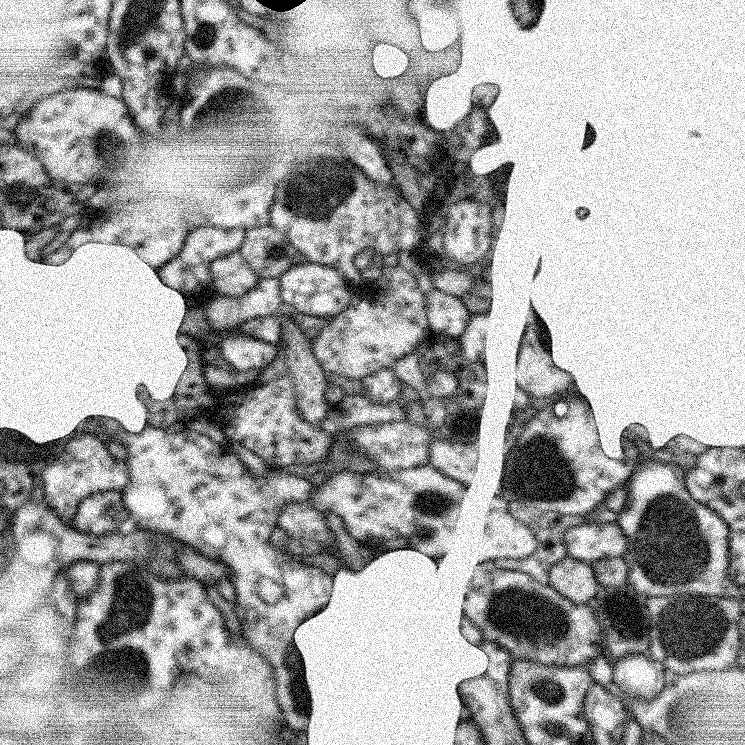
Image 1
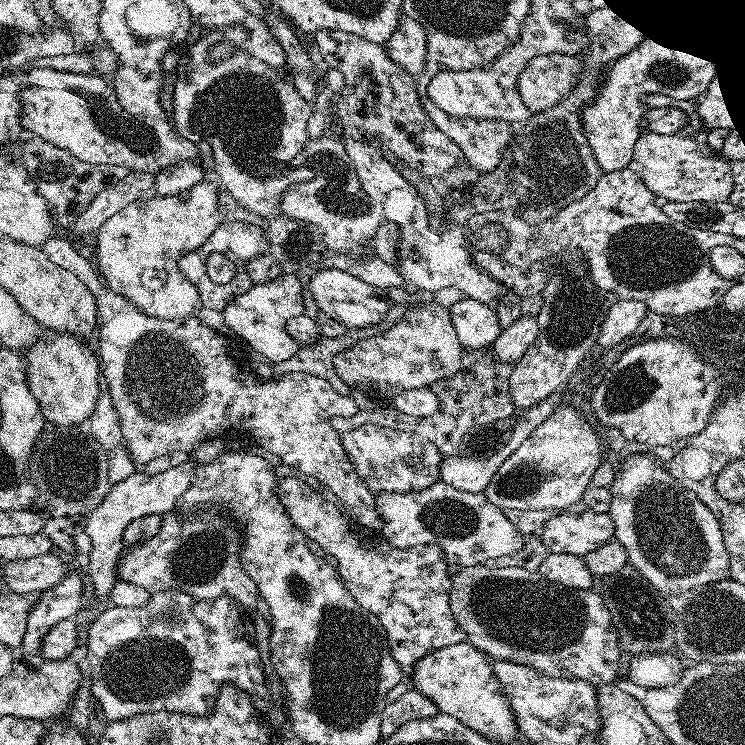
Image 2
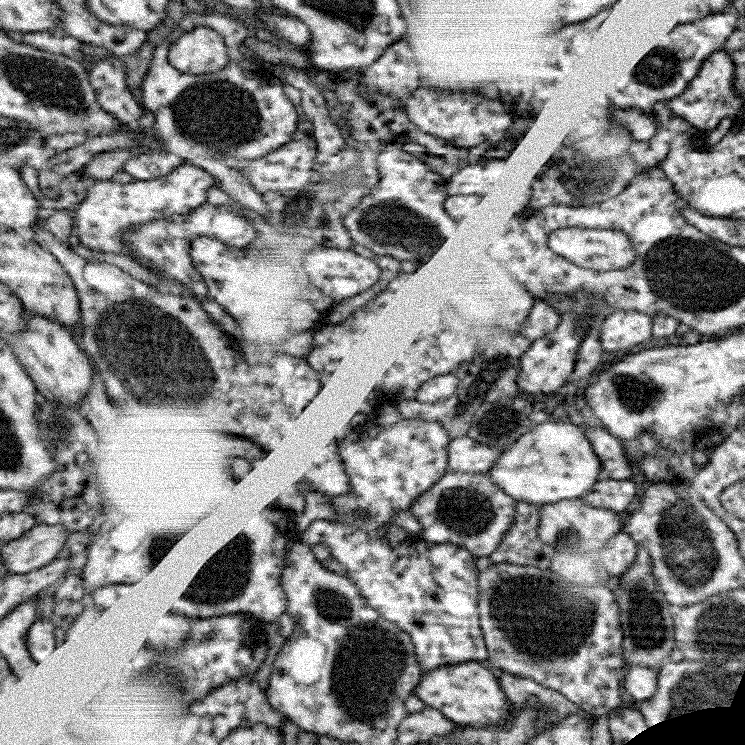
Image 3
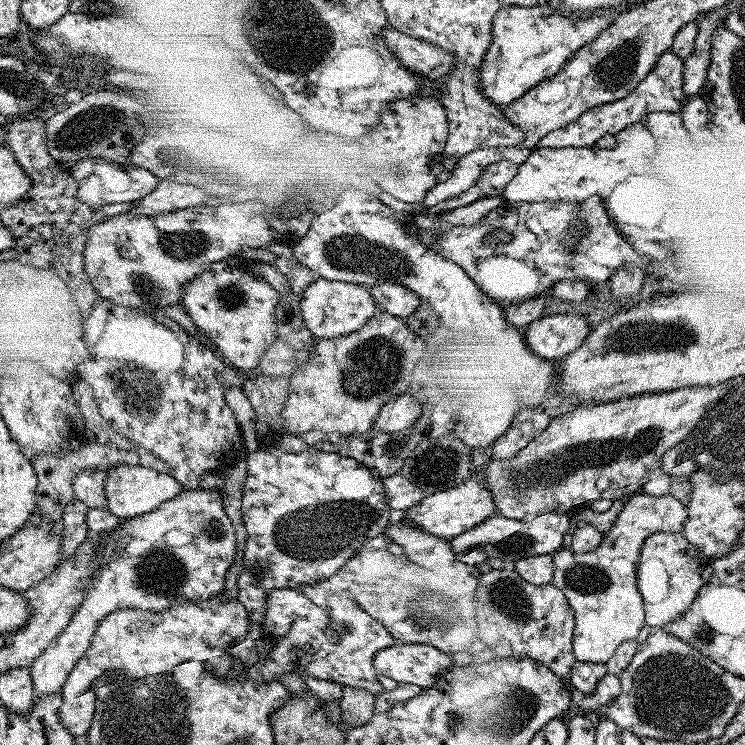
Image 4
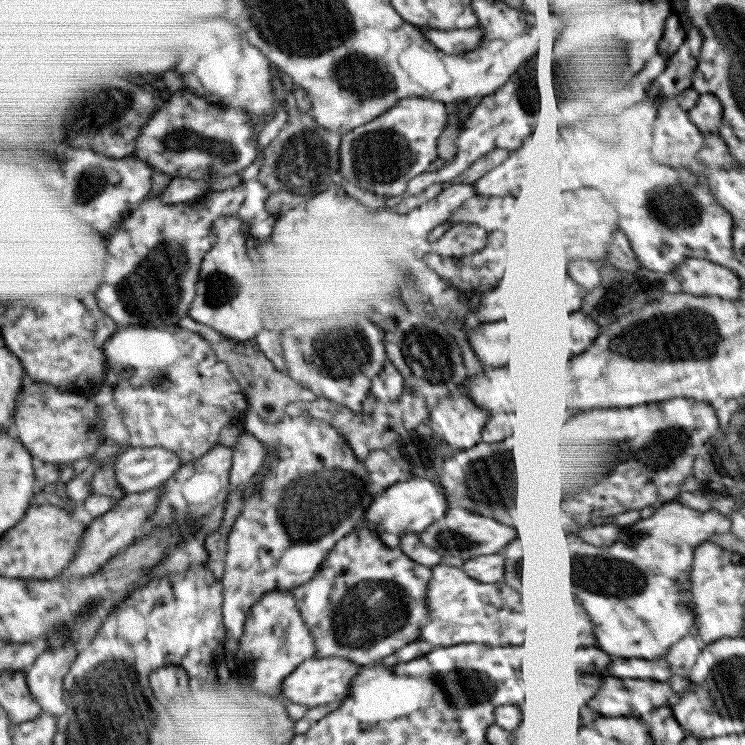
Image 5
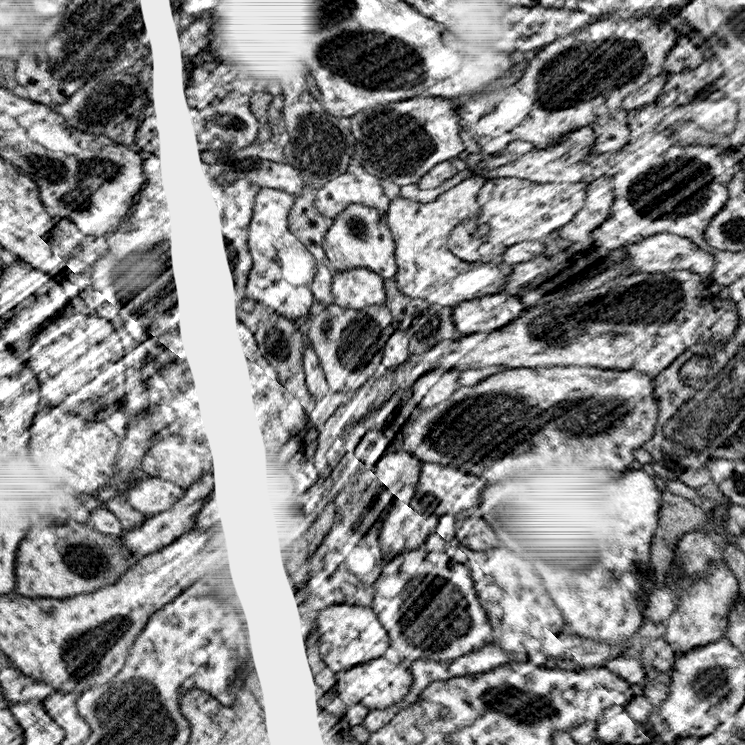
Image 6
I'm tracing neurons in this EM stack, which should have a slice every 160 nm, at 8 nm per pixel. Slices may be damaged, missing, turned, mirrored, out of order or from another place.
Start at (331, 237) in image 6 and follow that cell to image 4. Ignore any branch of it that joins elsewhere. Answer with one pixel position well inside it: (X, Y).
(391, 296)

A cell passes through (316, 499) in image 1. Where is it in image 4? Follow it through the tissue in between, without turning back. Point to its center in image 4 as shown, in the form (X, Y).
(428, 551)

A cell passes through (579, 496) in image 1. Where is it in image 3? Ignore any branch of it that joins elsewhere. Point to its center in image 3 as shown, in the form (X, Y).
(554, 462)

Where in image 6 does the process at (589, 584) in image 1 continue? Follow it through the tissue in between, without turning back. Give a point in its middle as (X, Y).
(476, 534)

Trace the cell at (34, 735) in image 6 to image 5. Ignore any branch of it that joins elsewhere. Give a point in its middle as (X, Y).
(13, 690)

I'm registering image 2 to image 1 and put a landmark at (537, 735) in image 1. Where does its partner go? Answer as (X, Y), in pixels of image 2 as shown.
(540, 730)

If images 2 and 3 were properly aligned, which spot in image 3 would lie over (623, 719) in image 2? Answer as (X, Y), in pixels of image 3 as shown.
(624, 724)

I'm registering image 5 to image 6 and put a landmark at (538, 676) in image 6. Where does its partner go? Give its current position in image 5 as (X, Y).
(467, 650)

